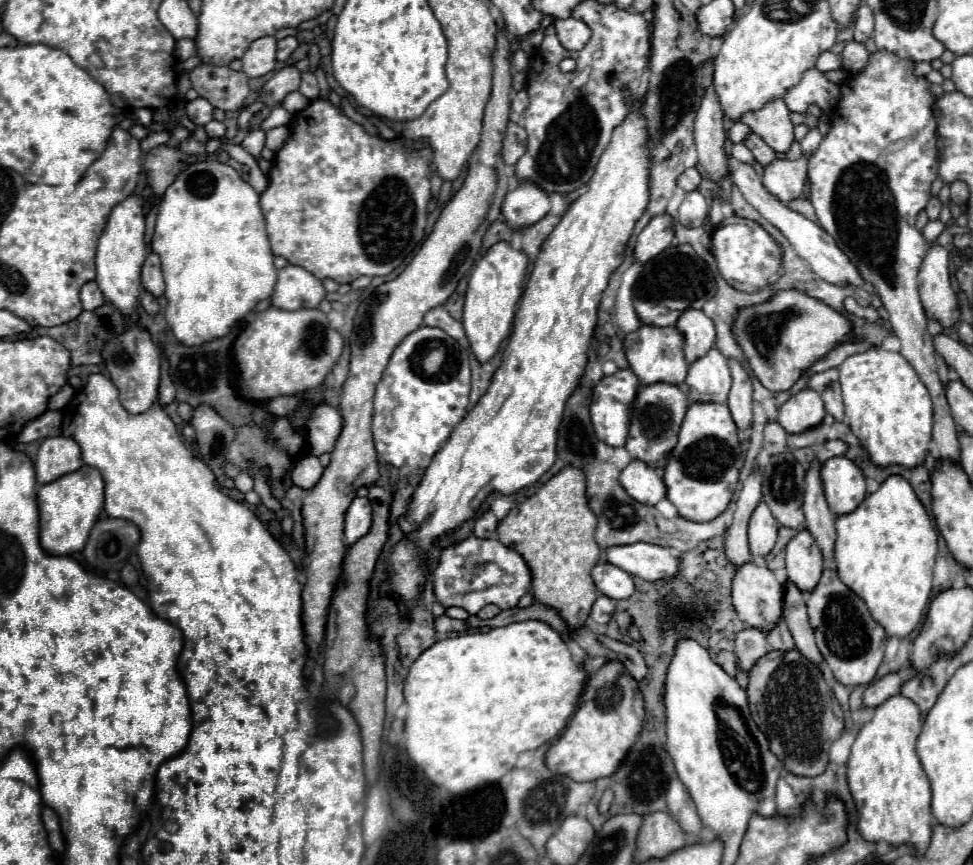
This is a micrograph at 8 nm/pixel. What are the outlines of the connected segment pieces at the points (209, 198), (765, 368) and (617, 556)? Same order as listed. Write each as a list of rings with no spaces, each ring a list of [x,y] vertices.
[[[217,160],[189,164],[165,190],[159,202],[151,248],[161,258],[161,270],[167,286],[164,292],[167,298],[165,320],[175,338],[187,346],[199,346],[227,336],[235,322],[243,320],[245,314],[257,306],[257,302],[271,296],[277,280],[277,270],[273,266],[273,254],[265,232],[265,218],[259,206],[259,194],[239,176],[235,168]]]
[[[785,290],[775,294],[775,298],[771,298],[771,302],[765,302],[763,306],[753,306],[751,310],[743,310],[743,314],[739,314],[739,318],[735,320],[735,334],[739,334],[739,344],[747,354],[749,368],[763,382],[763,386],[767,386],[767,390],[771,392],[785,392],[817,360],[825,358],[839,344],[853,340],[853,322],[817,298],[811,298],[799,290]]]
[[[645,542],[605,548],[605,562],[649,582],[671,578],[679,568],[679,560],[669,548]]]

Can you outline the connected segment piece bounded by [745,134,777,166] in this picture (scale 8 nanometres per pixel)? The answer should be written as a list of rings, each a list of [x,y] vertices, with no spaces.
[[[751,134],[751,136],[745,140],[745,146],[753,152],[755,160],[757,160],[761,166],[769,166],[769,164],[773,164],[773,162],[777,160],[775,150],[771,150],[757,134]]]

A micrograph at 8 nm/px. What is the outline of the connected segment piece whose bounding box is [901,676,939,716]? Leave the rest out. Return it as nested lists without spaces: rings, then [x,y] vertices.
[[[931,676],[911,678],[909,682],[903,684],[901,694],[903,694],[905,698],[913,700],[913,702],[919,706],[919,710],[921,710],[923,716],[931,710],[931,706],[935,704],[935,700],[937,700],[937,696],[939,696],[937,690],[935,690],[935,684],[933,684],[933,678],[931,678]]]

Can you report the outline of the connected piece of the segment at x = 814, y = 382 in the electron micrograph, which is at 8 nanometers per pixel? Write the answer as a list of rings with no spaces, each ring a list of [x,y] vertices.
[[[829,370],[829,372],[821,372],[821,374],[811,376],[811,378],[809,378],[809,386],[811,386],[815,392],[823,394],[823,392],[827,390],[827,386],[833,384],[833,382],[837,382],[837,380],[839,380],[839,372]]]

